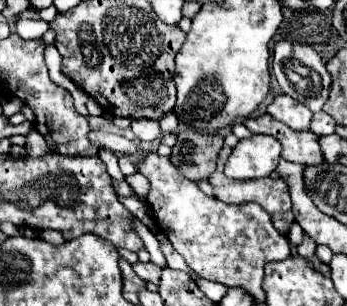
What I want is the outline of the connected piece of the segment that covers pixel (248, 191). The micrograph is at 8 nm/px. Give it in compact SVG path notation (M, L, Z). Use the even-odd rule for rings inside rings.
M223 147L221 153L219 153L219 159L217 159L217 171L215 175L211 175L211 187L213 187L213 193L217 199L229 203L229 205L241 205L241 203L249 203L249 201L255 201L259 203L273 219L273 225L275 229L281 233L281 235L287 235L289 229L291 229L291 223L293 223L293 211L291 211L291 197L289 197L289 187L285 183L285 179L255 179L255 181L233 181L233 179L227 179L225 173L223 173L223 165L229 157L231 149L229 147Z

